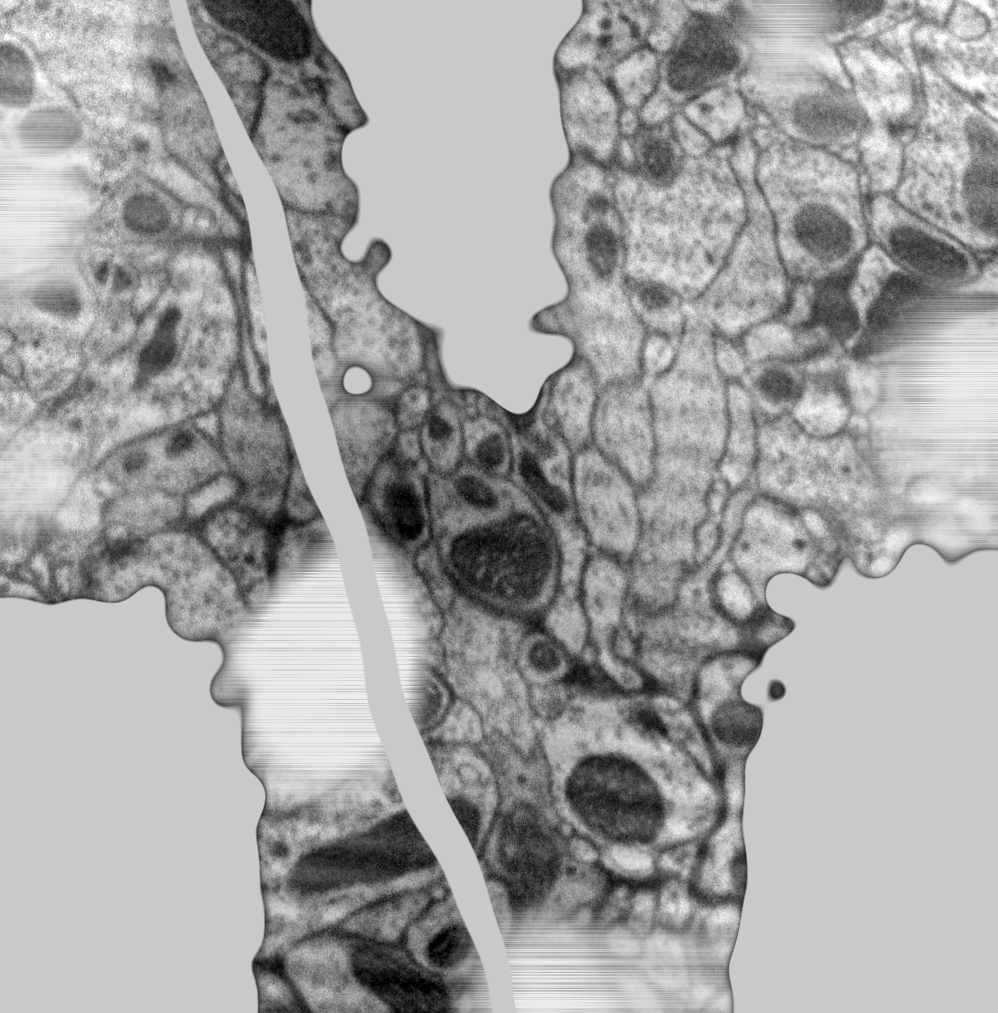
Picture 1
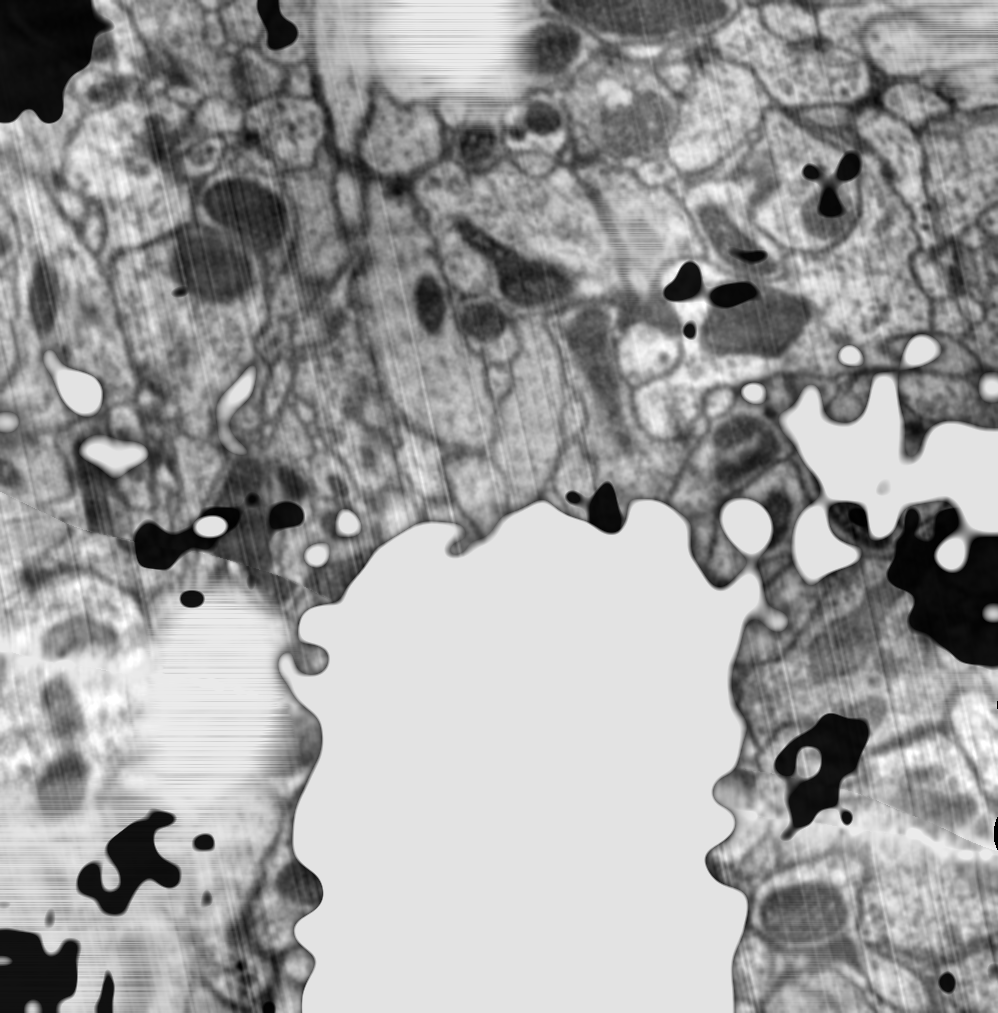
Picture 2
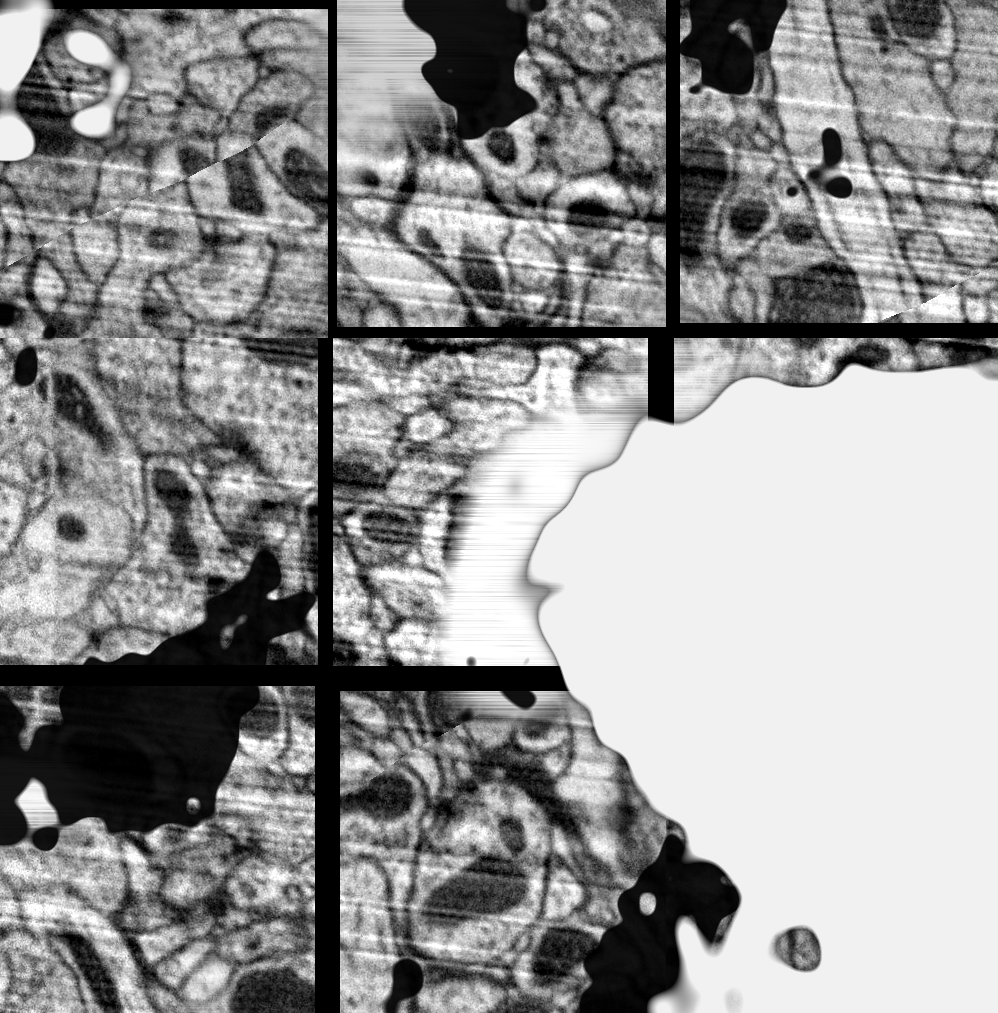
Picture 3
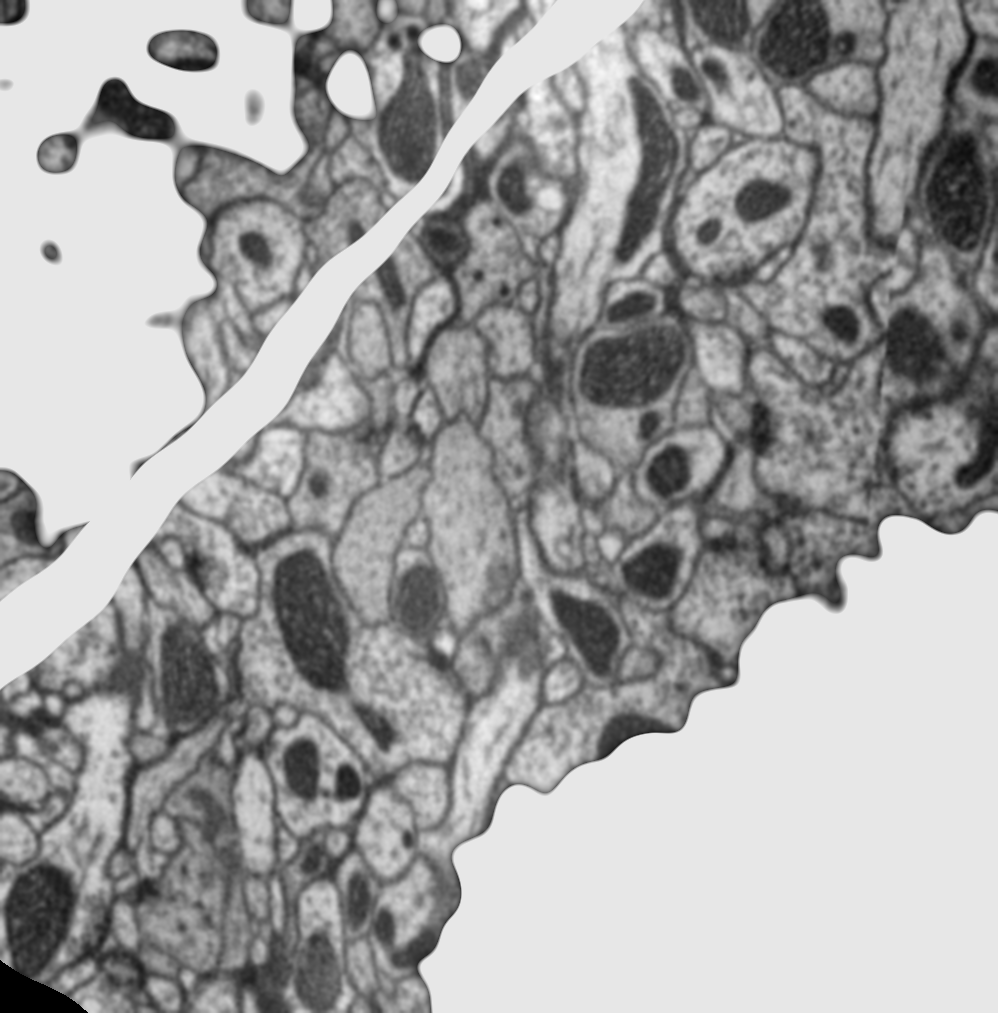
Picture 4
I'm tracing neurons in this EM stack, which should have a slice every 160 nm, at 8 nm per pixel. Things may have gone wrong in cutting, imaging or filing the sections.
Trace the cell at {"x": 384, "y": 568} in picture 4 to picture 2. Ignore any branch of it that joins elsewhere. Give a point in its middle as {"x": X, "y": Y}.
{"x": 539, "y": 401}

